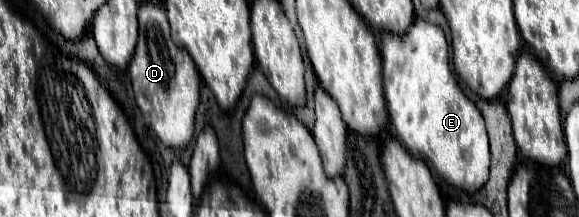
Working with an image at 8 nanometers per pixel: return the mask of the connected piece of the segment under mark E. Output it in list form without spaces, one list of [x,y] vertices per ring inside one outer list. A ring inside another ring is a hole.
[[[415,19],[409,29],[409,35],[383,35],[381,41],[381,57],[383,57],[383,85],[387,97],[387,109],[391,125],[395,127],[397,139],[409,153],[423,155],[435,167],[437,175],[443,177],[449,185],[459,187],[467,193],[477,191],[485,185],[489,177],[489,143],[487,143],[487,129],[479,109],[465,97],[461,87],[457,85],[455,75],[449,67],[449,47],[441,27],[425,21]]]

